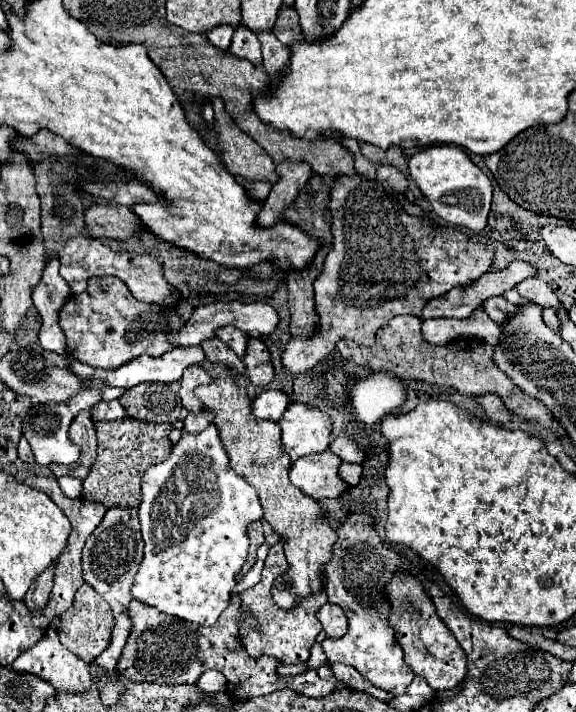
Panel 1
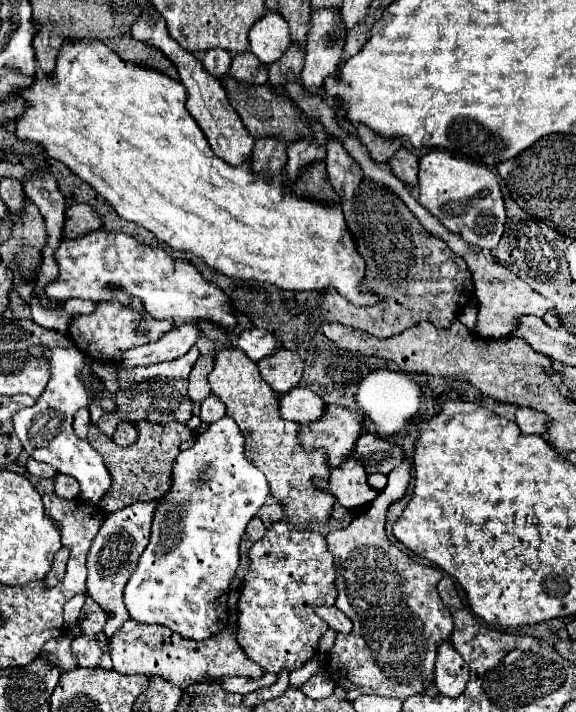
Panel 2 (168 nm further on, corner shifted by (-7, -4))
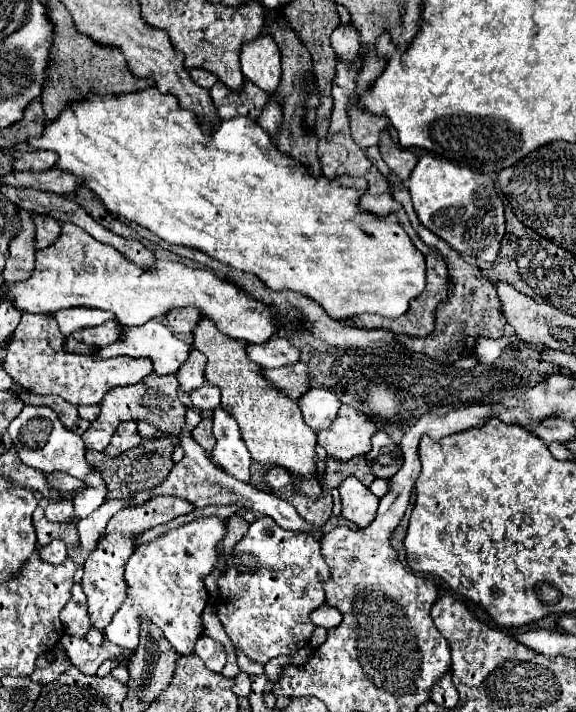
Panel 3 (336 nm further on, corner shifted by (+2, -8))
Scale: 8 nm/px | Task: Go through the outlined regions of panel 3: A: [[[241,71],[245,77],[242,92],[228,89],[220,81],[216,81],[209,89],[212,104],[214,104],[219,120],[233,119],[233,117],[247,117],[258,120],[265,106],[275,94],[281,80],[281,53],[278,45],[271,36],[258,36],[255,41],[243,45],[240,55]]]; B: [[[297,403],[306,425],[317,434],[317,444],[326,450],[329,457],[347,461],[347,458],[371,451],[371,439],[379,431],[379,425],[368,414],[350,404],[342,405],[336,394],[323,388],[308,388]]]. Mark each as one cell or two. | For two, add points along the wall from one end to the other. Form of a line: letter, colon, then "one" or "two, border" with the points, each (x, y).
A: two, border (245, 80), (253, 82), (270, 96)
B: two, border (342, 405), (338, 409), (331, 425), (316, 433)

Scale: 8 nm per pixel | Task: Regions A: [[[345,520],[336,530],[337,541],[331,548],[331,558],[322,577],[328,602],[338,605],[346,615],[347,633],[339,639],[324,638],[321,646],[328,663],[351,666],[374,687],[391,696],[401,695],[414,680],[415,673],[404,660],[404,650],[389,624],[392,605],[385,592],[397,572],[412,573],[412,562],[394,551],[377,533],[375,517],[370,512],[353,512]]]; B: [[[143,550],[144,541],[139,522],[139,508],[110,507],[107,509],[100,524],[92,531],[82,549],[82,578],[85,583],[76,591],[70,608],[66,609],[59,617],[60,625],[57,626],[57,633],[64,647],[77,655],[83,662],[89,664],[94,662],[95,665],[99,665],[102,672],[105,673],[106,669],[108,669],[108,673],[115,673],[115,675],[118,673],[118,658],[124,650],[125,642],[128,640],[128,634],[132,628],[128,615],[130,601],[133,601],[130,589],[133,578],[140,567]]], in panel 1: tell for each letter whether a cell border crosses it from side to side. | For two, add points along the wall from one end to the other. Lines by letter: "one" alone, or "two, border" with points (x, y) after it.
A: one
B: two, border (85, 582), (105, 600), (113, 616), (113, 625), (107, 646), (94, 661)

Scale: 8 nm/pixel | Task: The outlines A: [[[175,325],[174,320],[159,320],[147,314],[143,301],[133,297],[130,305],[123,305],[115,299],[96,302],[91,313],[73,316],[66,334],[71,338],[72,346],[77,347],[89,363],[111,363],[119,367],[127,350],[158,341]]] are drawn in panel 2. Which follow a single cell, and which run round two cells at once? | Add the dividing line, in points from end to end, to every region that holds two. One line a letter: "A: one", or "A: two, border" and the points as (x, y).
A: one

